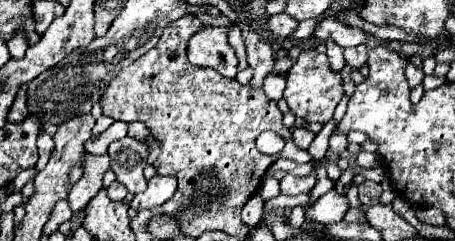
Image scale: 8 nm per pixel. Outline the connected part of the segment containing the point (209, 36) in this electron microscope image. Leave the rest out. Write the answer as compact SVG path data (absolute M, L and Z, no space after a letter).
M203 27L187 45L189 61L197 67L213 67L223 77L237 75L237 57L227 41L227 27Z

